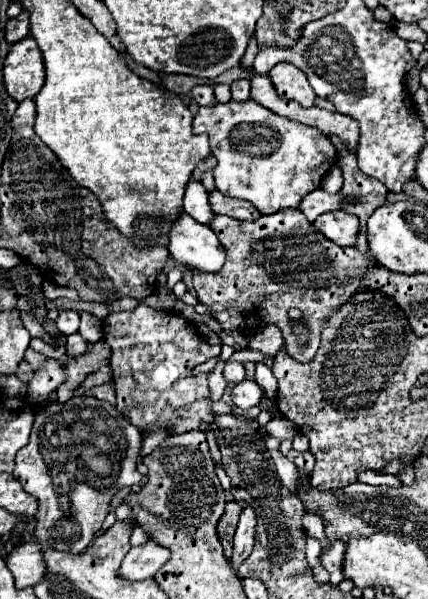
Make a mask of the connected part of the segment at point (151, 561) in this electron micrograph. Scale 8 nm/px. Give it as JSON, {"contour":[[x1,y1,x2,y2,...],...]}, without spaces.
{"contour":[[149,540,143,546,131,548,123,558,119,574,127,580,145,580,153,578,157,570,169,560,169,550]]}

